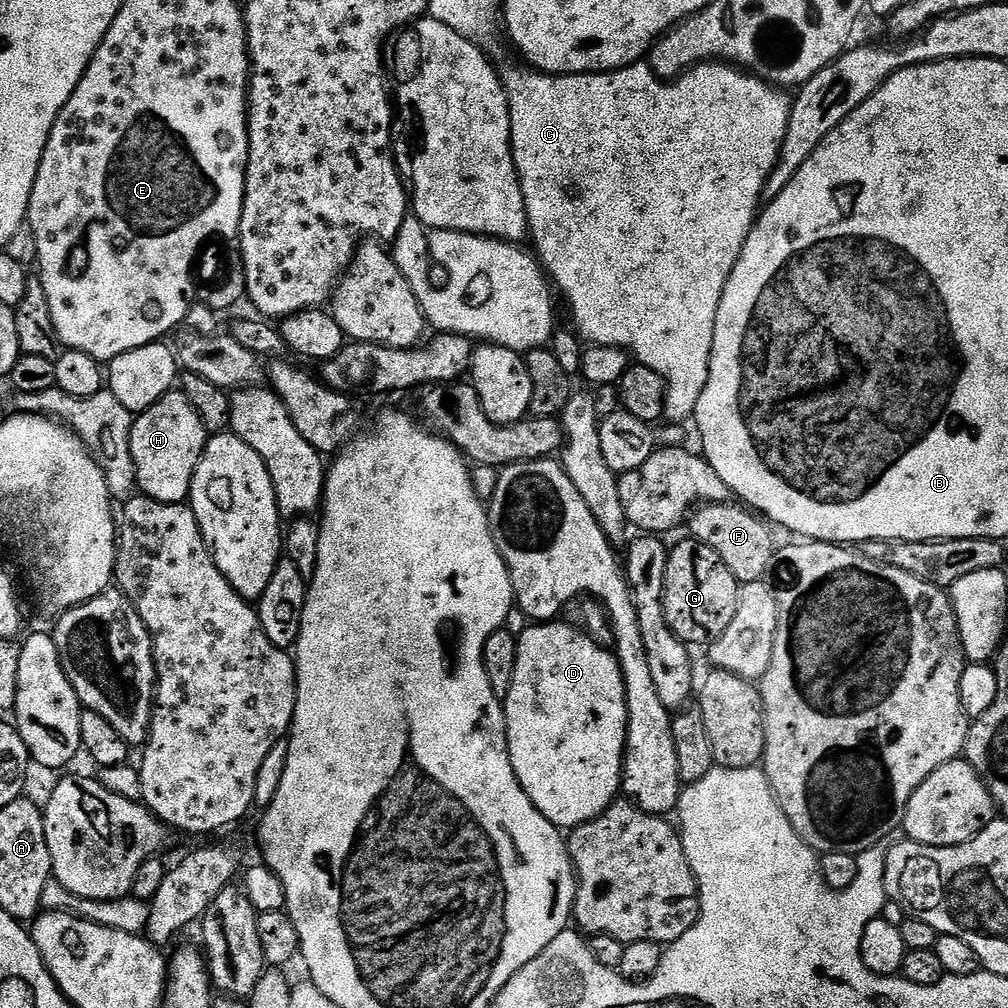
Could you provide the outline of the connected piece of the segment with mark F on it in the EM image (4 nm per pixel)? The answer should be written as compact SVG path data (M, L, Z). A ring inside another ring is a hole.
M703 503L691 513L686 528L692 531L689 532L691 539L710 546L710 550L714 550L714 554L718 554L718 558L726 562L726 570L730 570L730 574L734 574L734 578L740 584L764 580L767 577L768 567L774 564L771 532L773 529L755 511L739 503Z

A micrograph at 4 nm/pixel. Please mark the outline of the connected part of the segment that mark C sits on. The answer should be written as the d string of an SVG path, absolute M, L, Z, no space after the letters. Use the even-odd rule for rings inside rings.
M646 62L619 68L617 72L589 72L579 76L537 72L528 66L519 67L503 69L502 79L510 106L512 157L522 186L522 198L526 202L530 240L536 243L535 255L550 277L555 291L559 295L561 292L568 299L568 308L576 323L575 331L589 345L623 348L634 357L635 363L644 364L658 373L668 384L664 403L665 417L669 421L684 420L687 416L689 419L696 411L698 398L702 398L702 390L706 390L718 302L761 211L766 182L780 161L786 126L790 122L792 100L784 93L787 91L777 85L769 84L759 76L727 62L694 64L670 81L656 76Z

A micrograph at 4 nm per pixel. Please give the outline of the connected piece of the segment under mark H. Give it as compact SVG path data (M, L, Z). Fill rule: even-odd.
M171 390L165 393L145 412L139 413L132 421L132 433L130 434L130 454L134 458L134 470L136 471L136 483L139 491L158 502L166 502L167 504L185 503L192 490L194 470L202 458L204 447L208 444L209 435L210 433L204 427L198 410L180 390Z

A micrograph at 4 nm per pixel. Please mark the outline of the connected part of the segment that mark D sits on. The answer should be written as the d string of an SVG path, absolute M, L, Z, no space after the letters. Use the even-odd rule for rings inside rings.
M536 622L527 627L516 642L518 646L518 662L514 662L514 682L510 682L508 695L503 697L504 717L508 731L508 749L510 762L514 766L514 774L526 790L530 802L554 827L571 830L579 824L597 820L607 808L616 803L622 792L624 774L624 747L628 737L628 711L626 710L626 686L620 663L607 647L596 644L585 632L572 627L567 622Z

